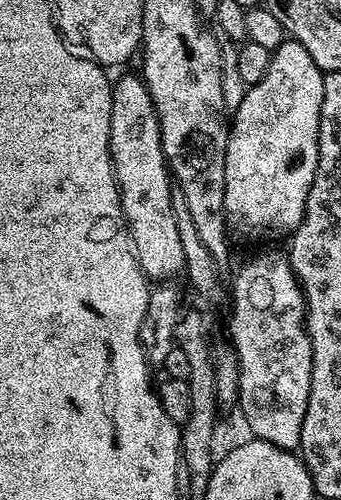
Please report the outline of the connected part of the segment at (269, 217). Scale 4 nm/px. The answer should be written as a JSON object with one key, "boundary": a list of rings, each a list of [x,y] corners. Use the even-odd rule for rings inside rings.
{"boundary":[[[286,39],[278,49],[272,50],[269,66],[263,79],[259,79],[257,85],[248,86],[242,102],[232,110],[229,138],[227,139],[227,183],[225,184],[225,219],[230,230],[238,229],[245,237],[277,237],[280,233],[292,234],[293,230],[299,227],[305,214],[307,195],[311,191],[311,183],[315,179],[317,160],[319,159],[317,148],[319,147],[319,119],[323,107],[324,82],[325,73],[317,66],[315,59],[311,59],[307,47],[303,47],[295,40]]]}

